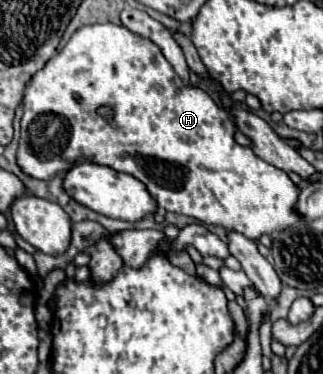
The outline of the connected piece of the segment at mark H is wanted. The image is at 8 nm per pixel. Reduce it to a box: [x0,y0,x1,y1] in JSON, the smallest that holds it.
[16,23,300,239]

